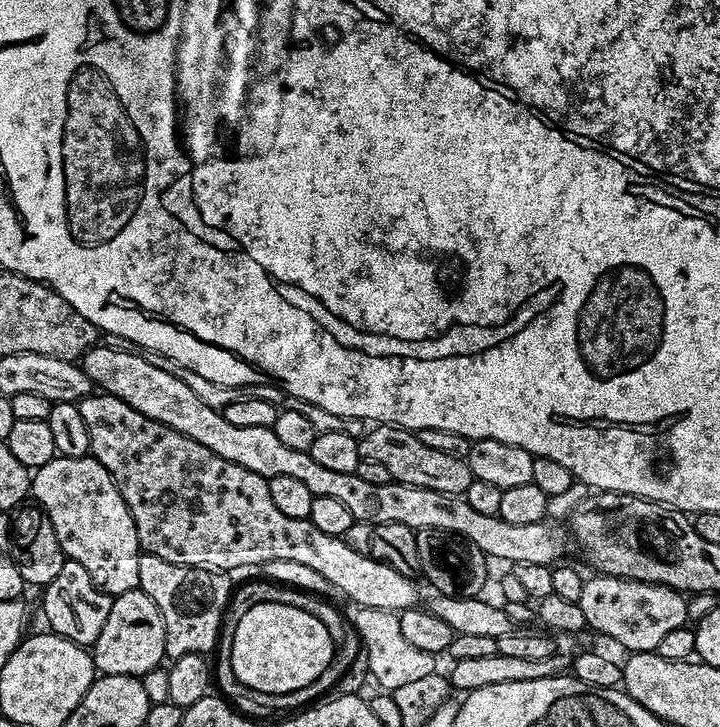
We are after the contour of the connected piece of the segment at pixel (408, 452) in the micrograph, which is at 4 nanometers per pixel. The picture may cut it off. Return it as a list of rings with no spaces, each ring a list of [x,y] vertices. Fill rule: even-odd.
[[[382,424],[373,429],[373,432],[359,437],[360,455],[365,460],[373,460],[386,466],[397,484],[422,486],[426,490],[438,490],[442,494],[463,496],[474,479],[465,457],[442,454],[431,446],[425,446],[418,442],[415,431],[397,428],[395,424]]]

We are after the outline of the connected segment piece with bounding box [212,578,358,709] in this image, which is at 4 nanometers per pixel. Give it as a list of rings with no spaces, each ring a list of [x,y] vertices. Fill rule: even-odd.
[[[259,578],[253,584],[244,584],[233,591],[228,606],[224,610],[224,619],[220,621],[220,637],[217,640],[217,646],[214,650],[216,656],[216,664],[214,660],[213,677],[216,686],[227,699],[235,700],[234,698],[240,698],[242,700],[250,700],[253,705],[259,709],[262,706],[269,707],[270,705],[298,705],[301,701],[306,699],[321,699],[329,690],[329,692],[335,687],[337,681],[340,680],[342,674],[351,666],[354,662],[354,658],[358,655],[358,648],[352,644],[346,643],[347,640],[355,641],[357,639],[356,629],[346,619],[345,613],[340,613],[334,605],[328,604],[327,599],[321,598],[315,594],[309,594],[302,592],[298,588],[289,588],[287,586],[281,586],[275,582],[269,582],[267,579]],[[262,602],[278,602],[286,606],[298,606],[302,610],[306,610],[306,614],[314,614],[314,618],[318,618],[318,622],[322,622],[322,626],[326,626],[326,630],[330,630],[330,638],[334,648],[332,654],[332,660],[330,666],[323,671],[310,684],[310,686],[304,687],[302,690],[290,691],[286,694],[278,694],[277,696],[267,696],[265,692],[250,690],[244,683],[239,682],[237,676],[234,674],[233,662],[232,662],[232,650],[234,640],[234,630],[237,629],[238,622],[241,621],[243,614],[246,614],[250,610],[250,606],[258,606]]]

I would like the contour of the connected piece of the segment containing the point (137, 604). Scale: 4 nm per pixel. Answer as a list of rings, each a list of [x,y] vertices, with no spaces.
[[[139,588],[115,597],[102,625],[102,634],[90,645],[92,662],[97,673],[105,676],[143,678],[147,672],[161,667],[165,659],[166,630],[158,606]]]

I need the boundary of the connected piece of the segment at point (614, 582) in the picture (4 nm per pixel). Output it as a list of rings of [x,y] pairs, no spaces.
[[[603,574],[589,575],[582,586],[582,614],[586,614],[586,622],[591,631],[601,632],[608,640],[628,648],[633,652],[655,652],[658,642],[670,634],[670,630],[678,630],[689,623],[688,604],[683,595],[675,588],[667,588],[665,584],[647,584],[641,580],[623,580],[621,576],[606,576]]]

